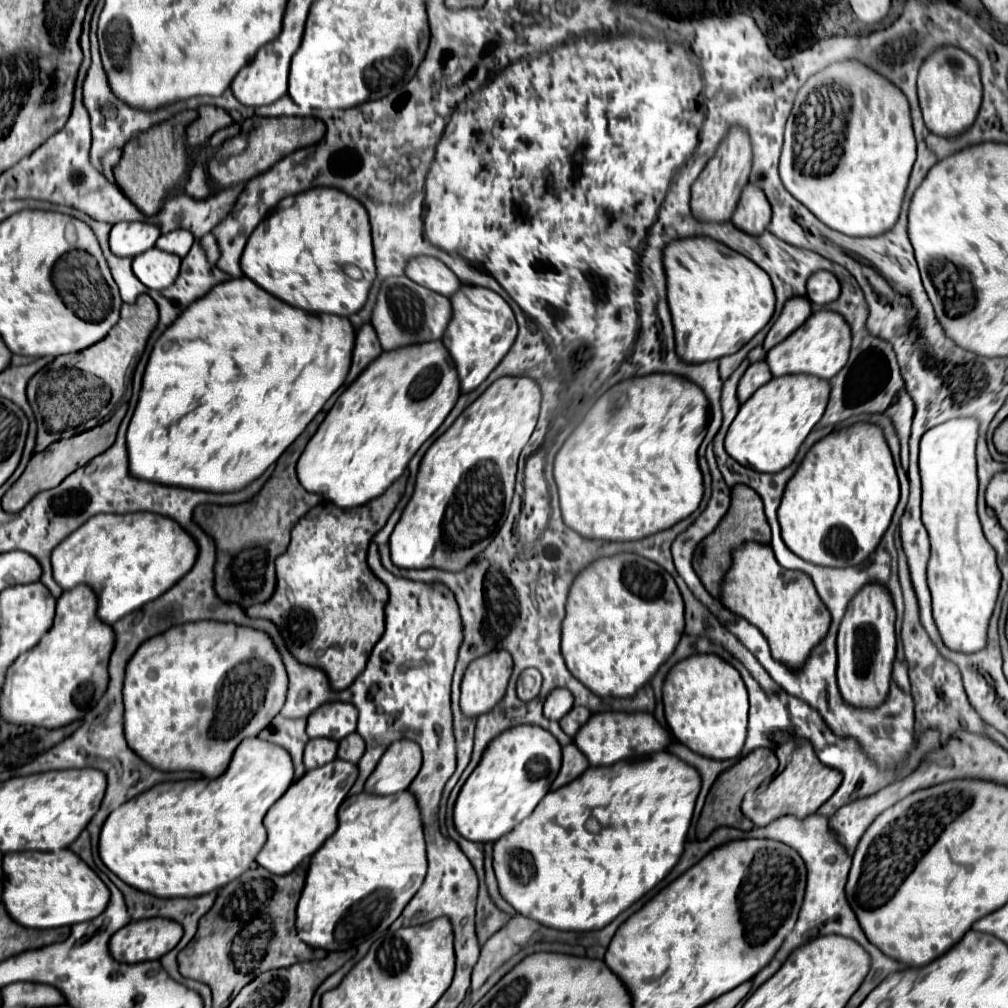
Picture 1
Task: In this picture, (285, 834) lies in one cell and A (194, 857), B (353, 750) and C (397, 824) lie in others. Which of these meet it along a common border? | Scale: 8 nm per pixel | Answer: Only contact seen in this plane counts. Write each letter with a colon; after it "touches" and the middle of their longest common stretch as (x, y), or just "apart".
A: touches (263, 819)
B: touches (346, 761)
C: touches (334, 830)

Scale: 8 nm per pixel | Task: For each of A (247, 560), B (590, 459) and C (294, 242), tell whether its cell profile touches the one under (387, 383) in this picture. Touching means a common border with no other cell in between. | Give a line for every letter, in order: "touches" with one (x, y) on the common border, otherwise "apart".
A: touches (309, 491)
B: apart
C: apart

